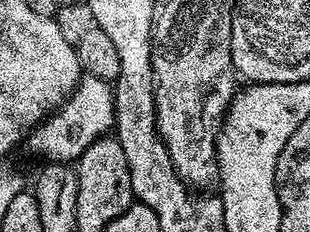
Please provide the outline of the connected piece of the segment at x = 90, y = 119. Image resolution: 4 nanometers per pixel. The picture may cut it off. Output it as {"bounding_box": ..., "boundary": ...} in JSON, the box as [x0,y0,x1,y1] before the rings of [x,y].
{"bounding_box":[26,76,116,163],"boundary":[[[81,76],[76,92],[68,97],[68,102],[56,110],[43,124],[36,126],[26,138],[34,152],[48,163],[75,163],[80,160],[82,151],[90,147],[99,137],[105,136],[113,128],[116,120],[116,99],[109,82]]]}

